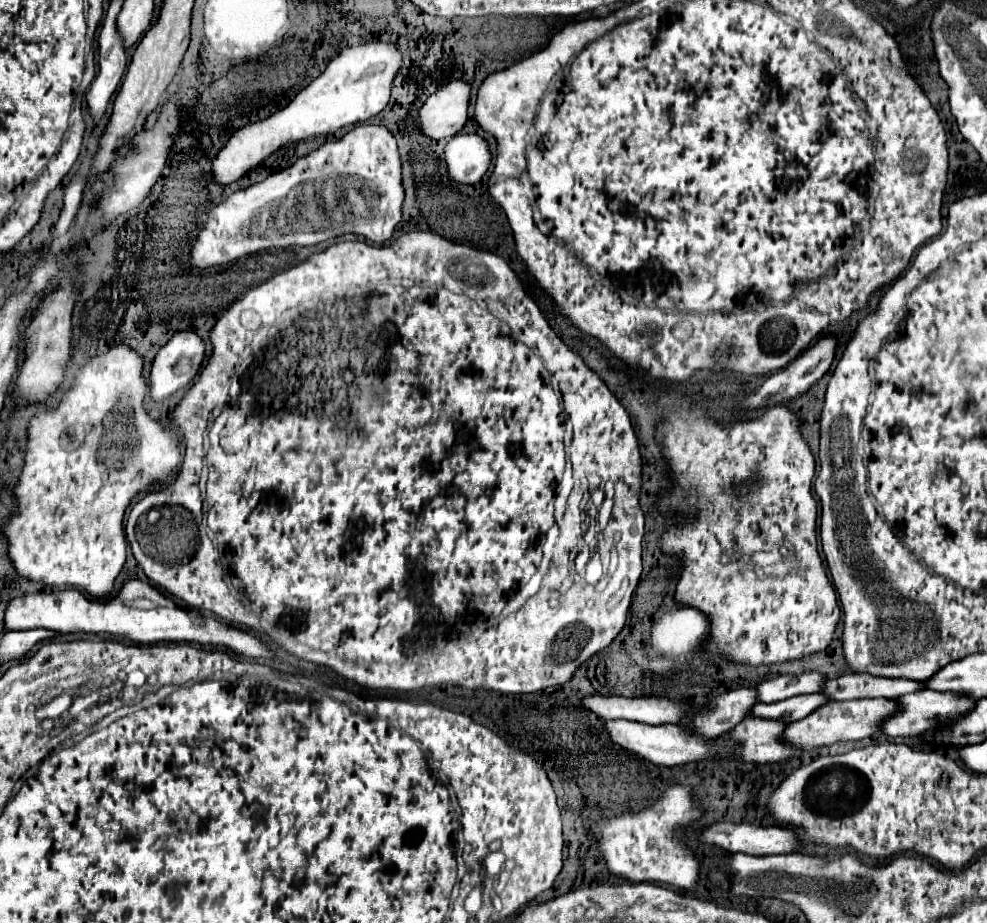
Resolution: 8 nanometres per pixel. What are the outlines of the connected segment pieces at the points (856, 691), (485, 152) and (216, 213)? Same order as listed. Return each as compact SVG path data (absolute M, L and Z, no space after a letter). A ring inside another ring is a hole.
M848 672L838 678L828 680L824 694L832 700L852 700L852 698L900 698L904 694L924 690L920 680L888 680L872 674Z
M456 134L446 146L448 176L460 184L480 182L488 172L492 154L486 138L478 134Z
M356 126L354 130L350 130L342 140L338 142L326 142L322 144L318 150L310 152L308 156L302 156L296 160L296 164L292 164L290 168L286 170L280 170L272 176L268 176L264 182L260 184L252 184L250 188L246 190L240 190L236 194L232 194L226 202L218 204L212 212L208 212L208 218L204 222L204 228L200 230L198 234L198 240L194 242L192 246L192 264L198 266L198 268L206 268L206 266L214 266L214 264L226 264L230 260L236 260L240 256L246 256L246 254L252 254L252 252L258 252L258 250L266 250L266 248L288 248L290 244L296 246L310 246L310 244L318 244L318 242L324 242L328 238L336 238L336 236L342 236L346 232L352 232L352 234L362 234L366 236L368 240L376 242L376 244L384 244L392 238L394 234L394 228L400 224L402 220L402 202L404 202L404 186L402 186L402 162L400 162L400 154L398 154L398 146L396 146L396 138L392 136L392 132L386 128L386 126Z

